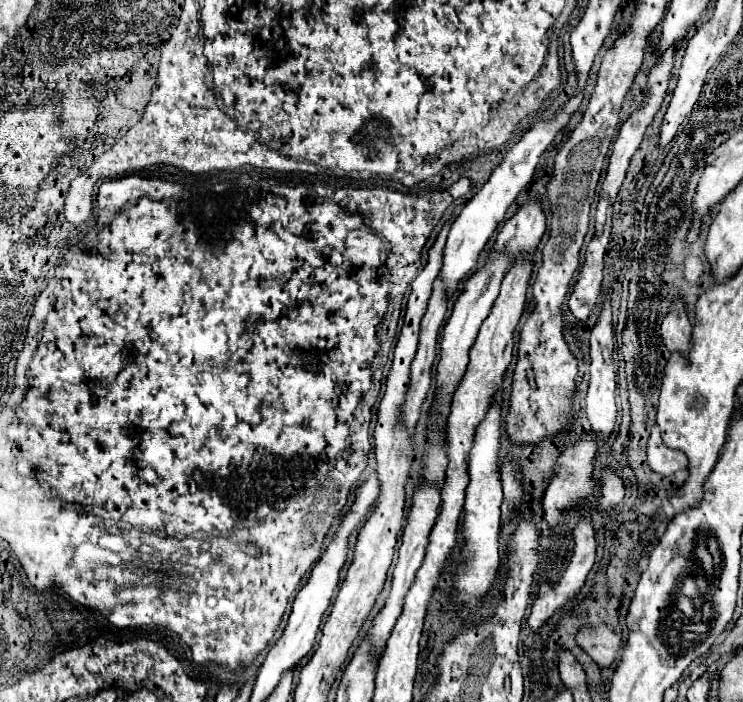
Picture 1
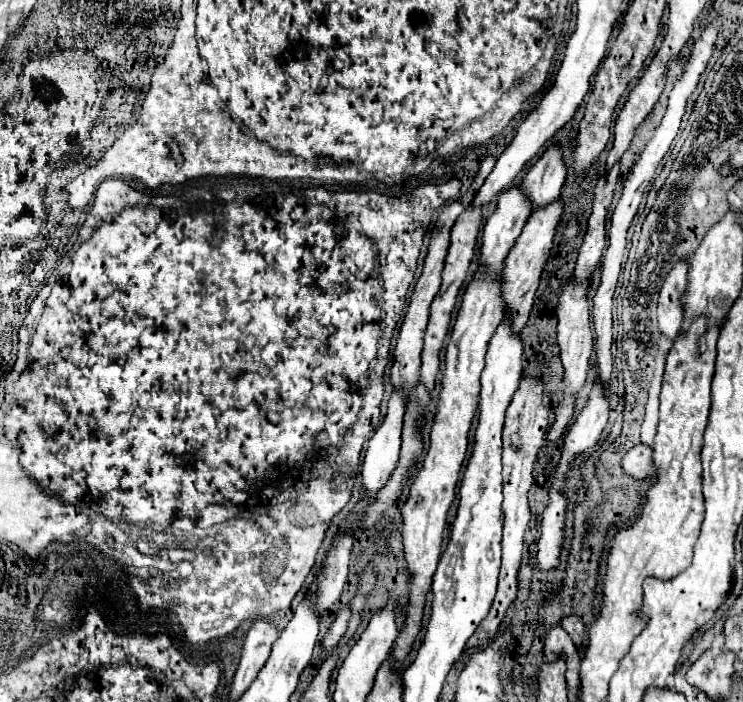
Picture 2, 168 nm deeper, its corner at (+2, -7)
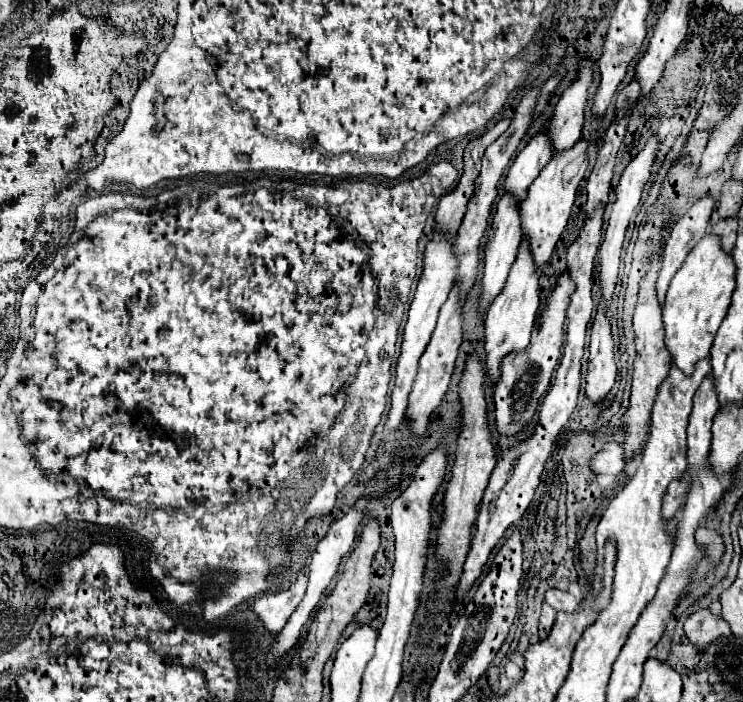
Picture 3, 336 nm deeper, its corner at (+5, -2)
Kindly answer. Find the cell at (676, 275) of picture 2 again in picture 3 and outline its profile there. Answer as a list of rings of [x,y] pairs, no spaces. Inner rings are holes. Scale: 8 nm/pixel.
[[[703,197],[679,221],[675,221],[671,237],[661,255],[661,271],[657,277],[657,299],[661,307],[665,303],[665,293],[673,275],[679,271],[679,267],[683,265],[687,253],[695,247],[695,243],[707,233],[711,209],[713,209],[713,199]]]

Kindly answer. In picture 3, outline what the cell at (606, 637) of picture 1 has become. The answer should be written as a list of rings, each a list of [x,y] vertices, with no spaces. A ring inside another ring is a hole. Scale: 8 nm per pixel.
[[[549,589],[545,593],[545,601],[555,609],[555,611],[563,611],[563,613],[573,613],[575,607],[579,607],[579,601],[567,593],[567,591],[557,591],[557,589]]]

